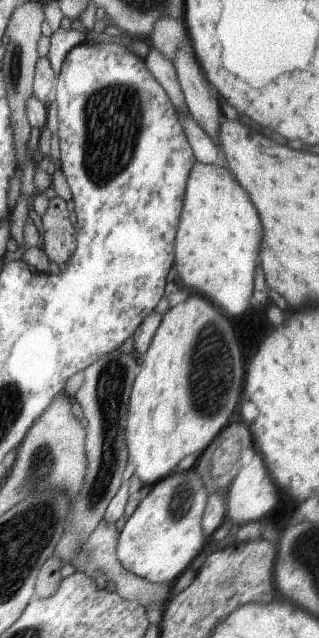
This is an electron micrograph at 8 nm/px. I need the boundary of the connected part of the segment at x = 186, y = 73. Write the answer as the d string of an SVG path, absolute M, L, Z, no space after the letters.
M179 47L173 63L191 117L197 121L197 125L203 127L203 131L211 139L219 143L223 113L219 107L219 101L213 97L209 87L203 83L203 75L199 71L199 65L195 63L195 57Z

